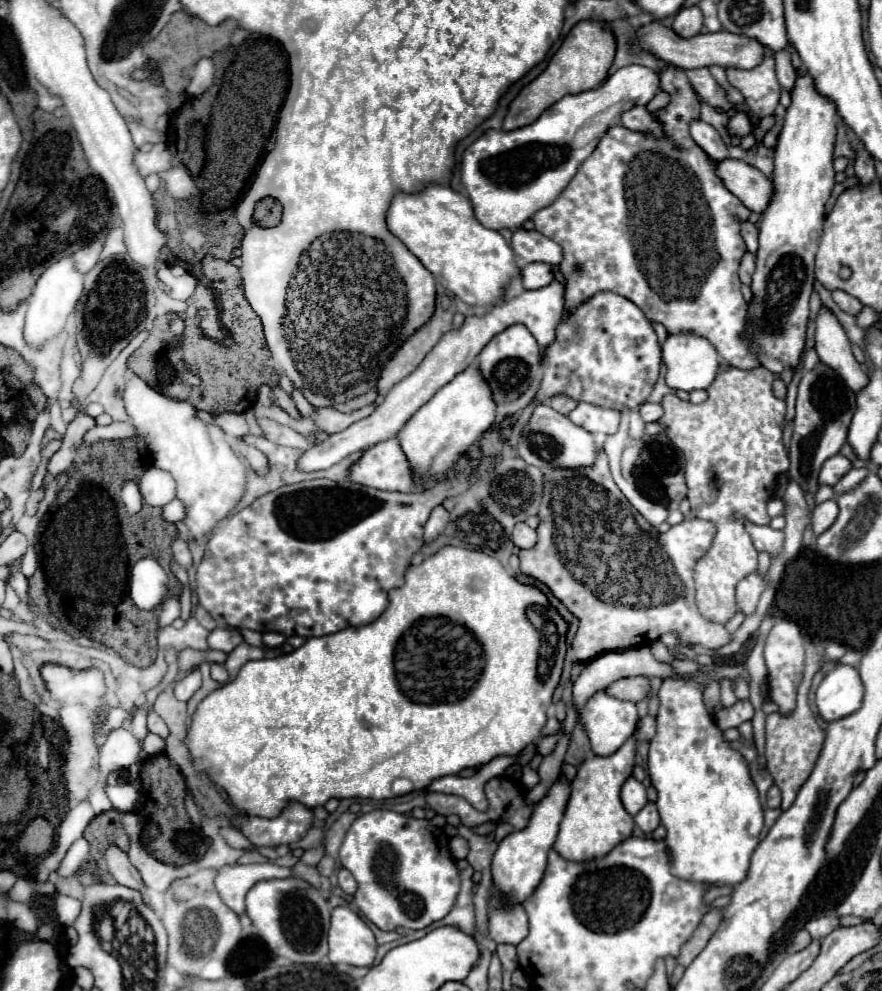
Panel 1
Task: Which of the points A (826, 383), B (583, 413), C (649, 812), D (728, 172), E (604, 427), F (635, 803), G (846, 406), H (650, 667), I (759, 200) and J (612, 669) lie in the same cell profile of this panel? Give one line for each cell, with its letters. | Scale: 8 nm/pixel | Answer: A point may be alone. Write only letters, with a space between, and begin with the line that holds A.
A G
B E
C
D I
F
H J

